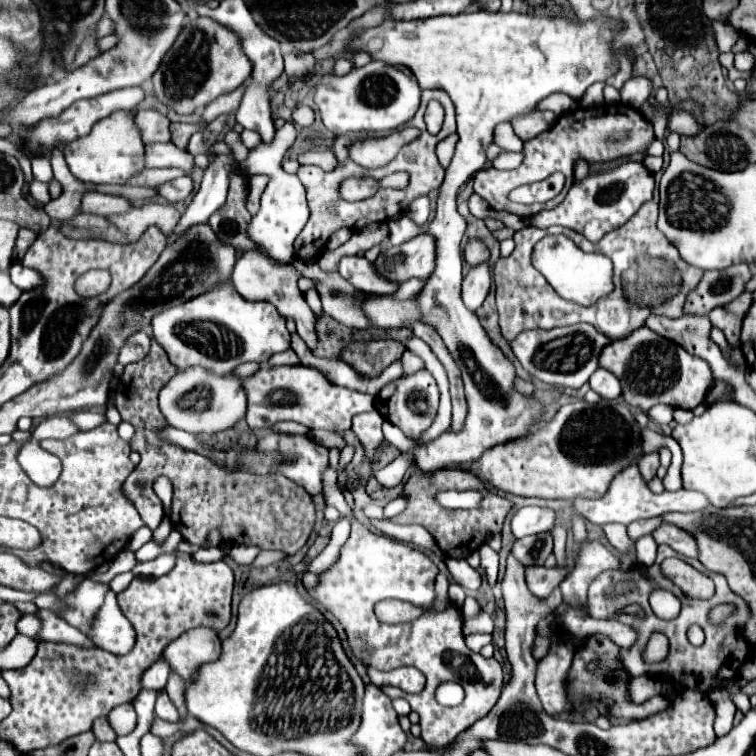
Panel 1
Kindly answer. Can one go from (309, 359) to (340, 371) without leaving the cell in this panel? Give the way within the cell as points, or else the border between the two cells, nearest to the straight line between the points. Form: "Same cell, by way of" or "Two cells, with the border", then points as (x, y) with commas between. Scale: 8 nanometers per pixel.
Same cell, by way of (325, 366)

